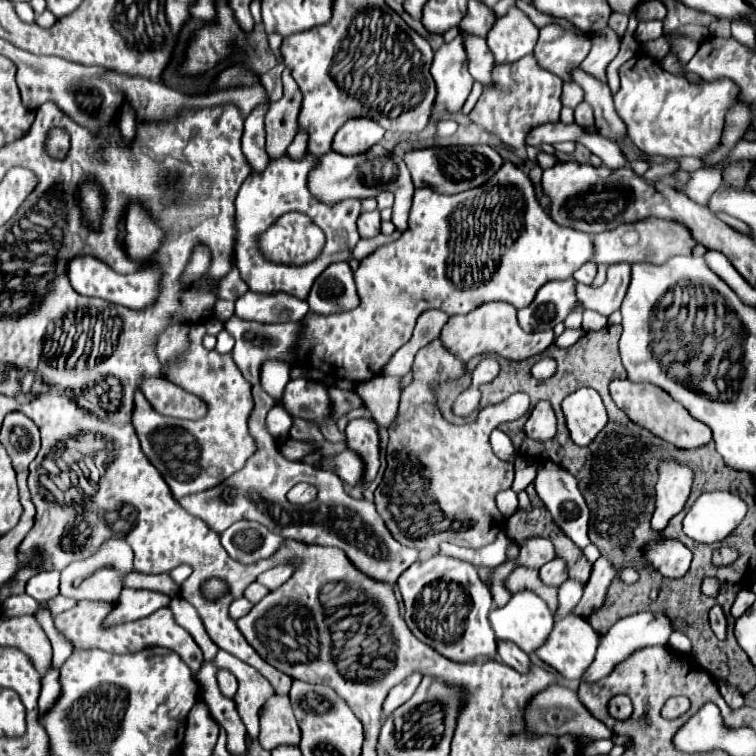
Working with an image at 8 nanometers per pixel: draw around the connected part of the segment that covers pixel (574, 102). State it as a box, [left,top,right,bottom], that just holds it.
[561,83,584,108]

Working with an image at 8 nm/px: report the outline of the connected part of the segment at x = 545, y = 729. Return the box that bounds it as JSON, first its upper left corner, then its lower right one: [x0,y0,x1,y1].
[524,685,613,739]

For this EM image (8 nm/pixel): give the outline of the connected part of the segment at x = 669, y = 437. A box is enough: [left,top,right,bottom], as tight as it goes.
[610,379,712,449]

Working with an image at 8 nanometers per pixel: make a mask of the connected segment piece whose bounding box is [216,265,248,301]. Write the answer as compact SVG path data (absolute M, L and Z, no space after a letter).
M235 265L222 281L218 281L218 287L216 287L218 297L226 299L226 301L236 301L238 295L242 295L246 291L248 291L248 287L246 287L246 283L242 283L242 277L238 275Z

